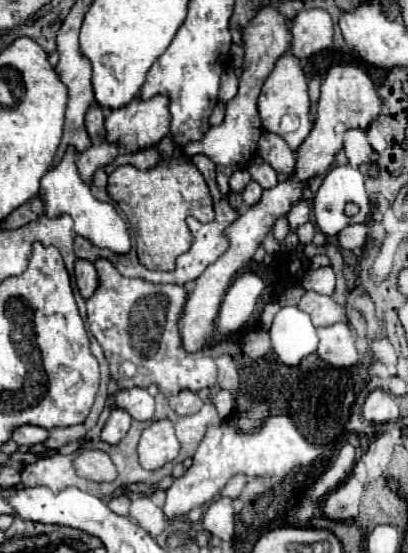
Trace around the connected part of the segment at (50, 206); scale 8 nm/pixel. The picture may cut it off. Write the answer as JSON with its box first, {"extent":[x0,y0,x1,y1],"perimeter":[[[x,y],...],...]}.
{"extent":[40,146,132,254],"perimeter":[[[72,146],[66,150],[60,164],[50,168],[42,176],[42,180],[40,180],[40,198],[46,204],[46,216],[48,218],[62,216],[62,214],[72,216],[74,232],[78,236],[90,240],[94,246],[108,248],[114,254],[128,254],[130,252],[132,244],[130,244],[126,222],[120,218],[120,214],[116,212],[116,208],[112,204],[96,200],[90,192],[90,186],[80,180],[78,170],[76,170],[76,150],[72,150]]]}

